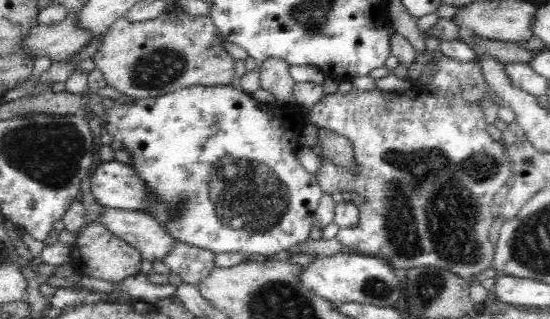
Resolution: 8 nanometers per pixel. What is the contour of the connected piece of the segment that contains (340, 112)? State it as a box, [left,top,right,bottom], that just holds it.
[309,38,511,281]

